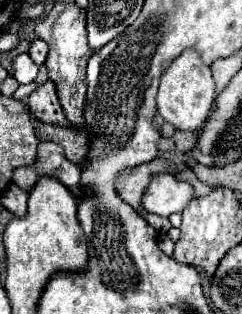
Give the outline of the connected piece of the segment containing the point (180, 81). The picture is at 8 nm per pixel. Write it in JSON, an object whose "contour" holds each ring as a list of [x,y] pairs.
{"contour":[[[184,50],[162,74],[156,96],[158,114],[166,122],[170,122],[176,130],[198,130],[208,118],[208,112],[214,102],[214,92],[216,92],[216,84],[210,66],[206,66],[194,50]]]}

